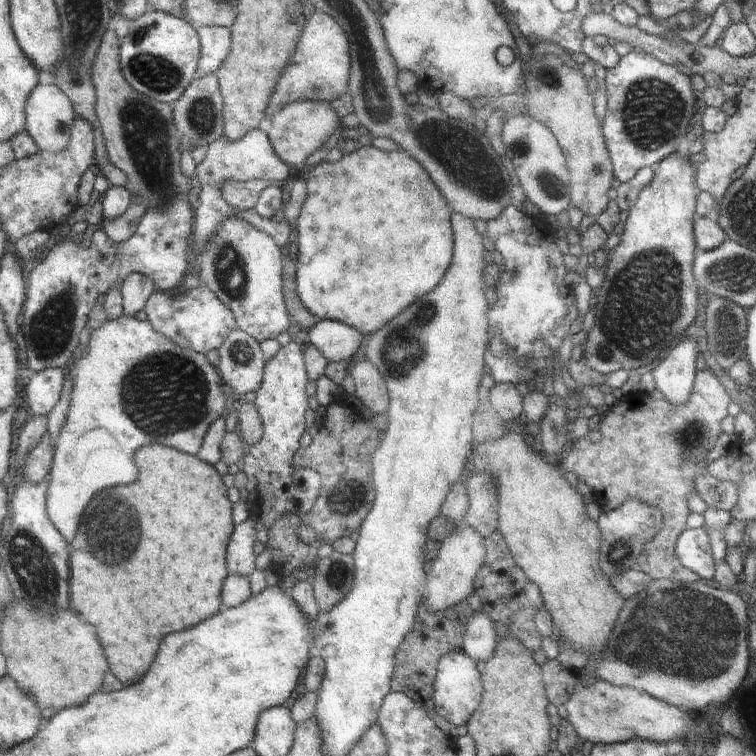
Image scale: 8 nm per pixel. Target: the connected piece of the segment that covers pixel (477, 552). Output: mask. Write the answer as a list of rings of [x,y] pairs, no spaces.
[[[464,523],[458,529],[450,533],[447,538],[441,539],[439,552],[432,561],[432,568],[427,582],[427,594],[430,612],[438,612],[449,606],[462,606],[464,602],[470,602],[474,594],[480,595],[482,583],[477,579],[481,566],[486,558],[486,537],[483,537],[476,529],[466,526]]]

